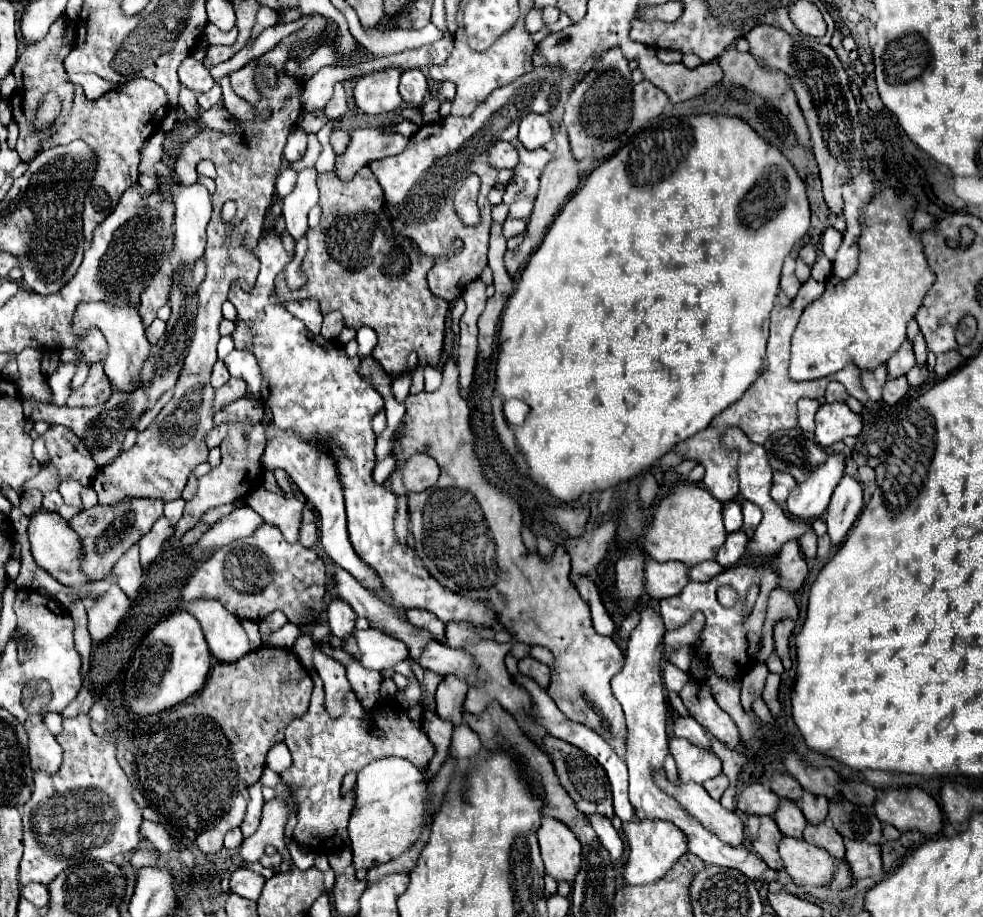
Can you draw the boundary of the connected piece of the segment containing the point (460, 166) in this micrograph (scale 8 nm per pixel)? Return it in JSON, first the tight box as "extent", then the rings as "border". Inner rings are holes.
{"extent":[368,68,584,302],"border":[[[534,68],[530,74],[526,74],[526,78],[518,78],[518,82],[494,90],[494,94],[490,94],[490,98],[482,102],[482,106],[478,106],[470,118],[446,116],[438,122],[422,124],[418,132],[410,136],[410,142],[402,154],[368,162],[368,168],[382,186],[394,234],[410,238],[422,254],[434,258],[434,266],[426,276],[432,294],[454,302],[462,292],[458,288],[464,288],[468,282],[478,278],[482,268],[488,264],[486,254],[492,222],[488,192],[494,188],[498,178],[498,170],[488,164],[488,150],[492,144],[496,140],[514,140],[518,134],[518,124],[526,114],[550,112],[548,96],[552,86],[560,86],[560,96],[566,96],[582,74],[584,70],[570,76],[570,82],[560,82],[562,76],[558,70]],[[468,174],[478,174],[482,180],[478,196],[482,222],[478,226],[464,226],[454,210],[454,192]],[[452,236],[464,240],[460,250],[452,248]]]}

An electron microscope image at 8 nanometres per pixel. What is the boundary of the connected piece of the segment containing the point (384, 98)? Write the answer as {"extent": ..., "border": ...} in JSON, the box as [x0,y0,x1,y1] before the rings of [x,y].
{"extent":[354,70,402,116],"border":[[[382,70],[378,74],[358,78],[354,82],[354,100],[358,108],[370,116],[396,112],[402,106],[398,80],[400,70]]]}

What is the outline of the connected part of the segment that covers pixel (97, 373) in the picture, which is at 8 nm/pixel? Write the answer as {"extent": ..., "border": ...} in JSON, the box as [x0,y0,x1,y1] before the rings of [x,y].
{"extent":[68,364,112,406],"border":[[[92,364],[90,366],[90,374],[88,374],[88,380],[70,394],[70,402],[68,406],[98,406],[98,404],[104,404],[112,390],[110,390],[110,380],[106,378],[104,370],[102,370],[102,364]]]}

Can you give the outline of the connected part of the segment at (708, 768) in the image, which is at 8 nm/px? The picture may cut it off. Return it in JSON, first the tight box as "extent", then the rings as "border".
{"extent":[668,738,722,784],"border":[[[672,738],[668,742],[668,750],[676,760],[678,776],[682,782],[698,782],[704,784],[706,780],[718,776],[722,772],[722,762],[714,752],[702,750],[698,746],[690,746],[690,742],[682,738]]]}

